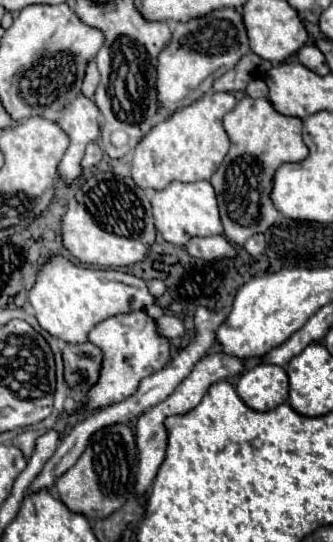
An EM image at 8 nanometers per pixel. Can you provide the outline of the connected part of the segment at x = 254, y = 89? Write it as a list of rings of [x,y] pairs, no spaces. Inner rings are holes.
[[[263,79],[251,81],[251,85],[245,91],[245,95],[249,95],[249,97],[267,97],[267,93],[269,93],[269,89],[267,89],[267,83]]]

